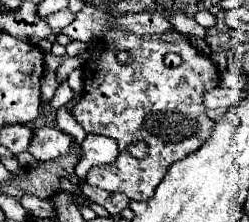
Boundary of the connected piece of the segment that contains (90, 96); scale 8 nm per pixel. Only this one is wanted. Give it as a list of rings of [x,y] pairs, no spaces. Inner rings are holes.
[[[107,31],[103,43],[101,57],[83,65],[85,87],[81,101],[73,109],[73,117],[87,133],[113,137],[119,145],[119,157],[115,163],[93,167],[87,173],[87,181],[105,191],[125,193],[133,201],[147,201],[163,181],[167,169],[209,139],[213,121],[205,115],[201,95],[217,83],[219,71],[207,55],[193,49],[177,31],[147,37]],[[113,49],[127,51],[131,63],[121,65]],[[169,51],[181,57],[181,65],[167,67],[163,63]],[[133,139],[145,139],[149,143],[147,161],[133,159],[127,153],[127,145]]]

